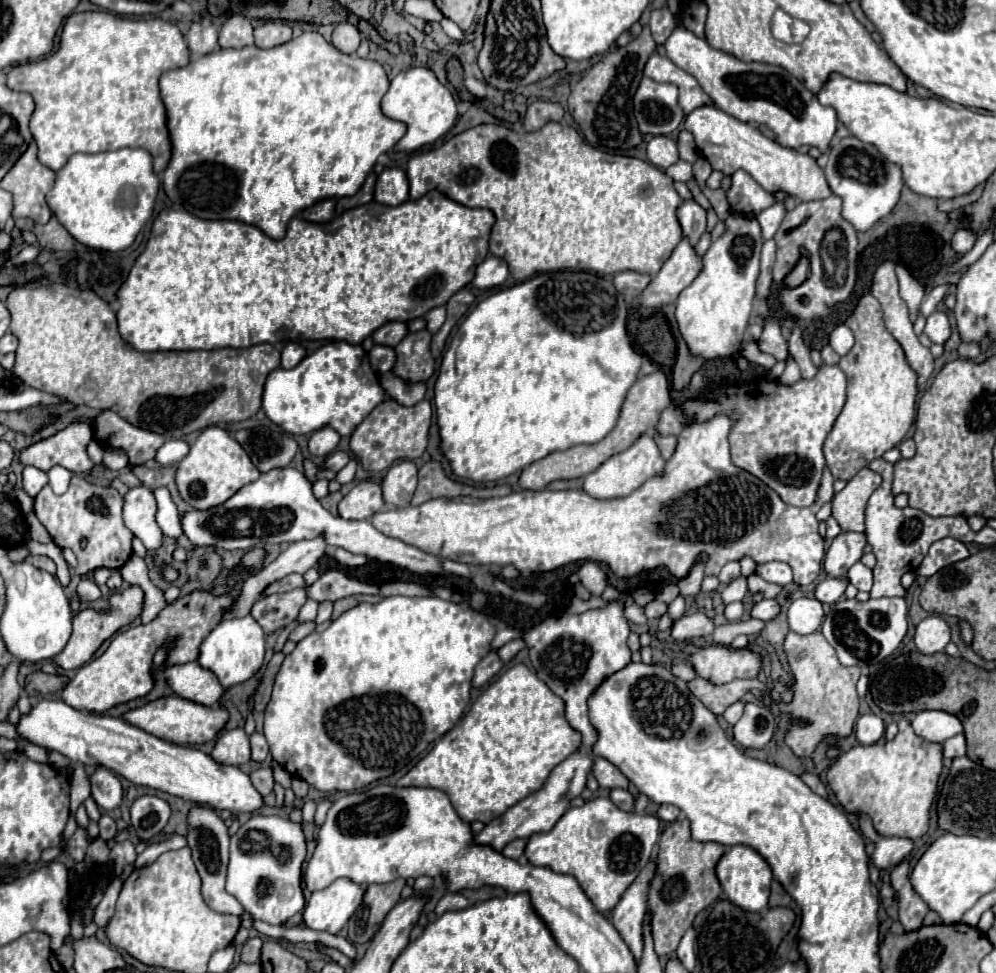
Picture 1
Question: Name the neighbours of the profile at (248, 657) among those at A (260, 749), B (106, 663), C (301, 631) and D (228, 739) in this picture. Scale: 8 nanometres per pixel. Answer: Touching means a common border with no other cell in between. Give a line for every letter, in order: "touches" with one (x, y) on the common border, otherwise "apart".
A: apart
B: touches (204, 638)
C: apart
D: apart

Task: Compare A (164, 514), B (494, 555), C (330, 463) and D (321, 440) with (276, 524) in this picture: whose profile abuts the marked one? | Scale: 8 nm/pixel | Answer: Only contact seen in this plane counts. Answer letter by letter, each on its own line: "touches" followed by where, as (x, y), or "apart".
A: touches (181, 525)
B: touches (402, 541)
C: apart
D: apart

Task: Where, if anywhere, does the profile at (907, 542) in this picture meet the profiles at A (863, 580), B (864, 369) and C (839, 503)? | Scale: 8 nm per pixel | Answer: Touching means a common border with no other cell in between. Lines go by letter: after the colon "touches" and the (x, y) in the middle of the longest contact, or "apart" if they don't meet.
A: touches (872, 580)
B: touches (873, 459)
C: touches (871, 494)

